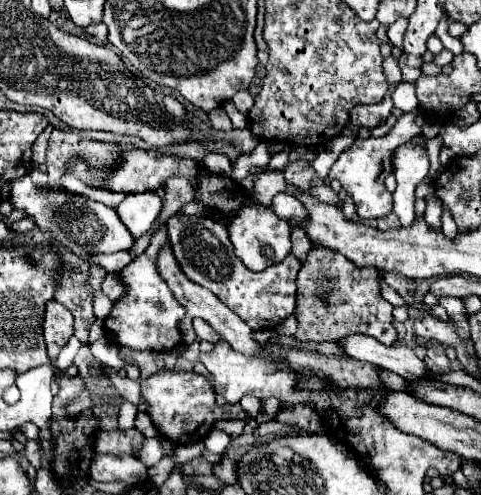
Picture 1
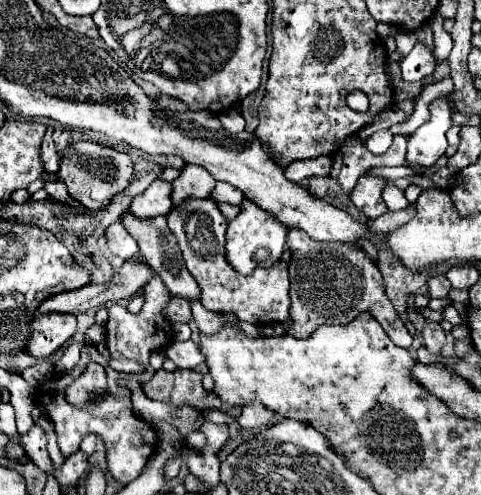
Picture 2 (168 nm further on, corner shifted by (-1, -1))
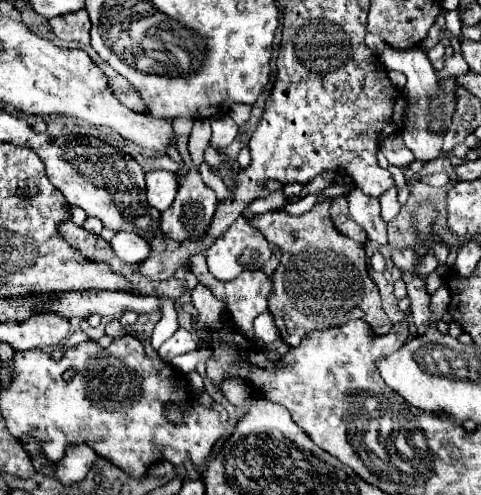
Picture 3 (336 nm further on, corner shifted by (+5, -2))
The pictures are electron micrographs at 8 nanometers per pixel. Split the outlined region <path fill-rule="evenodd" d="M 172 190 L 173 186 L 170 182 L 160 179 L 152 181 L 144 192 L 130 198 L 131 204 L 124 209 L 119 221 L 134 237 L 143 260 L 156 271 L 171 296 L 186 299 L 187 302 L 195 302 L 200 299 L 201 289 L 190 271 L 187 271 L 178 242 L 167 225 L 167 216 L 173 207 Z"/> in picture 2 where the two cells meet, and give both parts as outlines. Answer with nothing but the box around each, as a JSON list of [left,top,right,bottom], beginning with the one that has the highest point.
[[128,179,172,219],[119,207,201,302]]

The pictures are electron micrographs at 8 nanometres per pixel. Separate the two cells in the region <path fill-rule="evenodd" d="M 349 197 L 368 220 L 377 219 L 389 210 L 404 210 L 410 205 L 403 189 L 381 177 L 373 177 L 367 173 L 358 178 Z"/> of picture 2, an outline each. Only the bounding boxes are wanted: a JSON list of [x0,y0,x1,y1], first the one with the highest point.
[[349,173,389,220],[382,182,410,211]]

